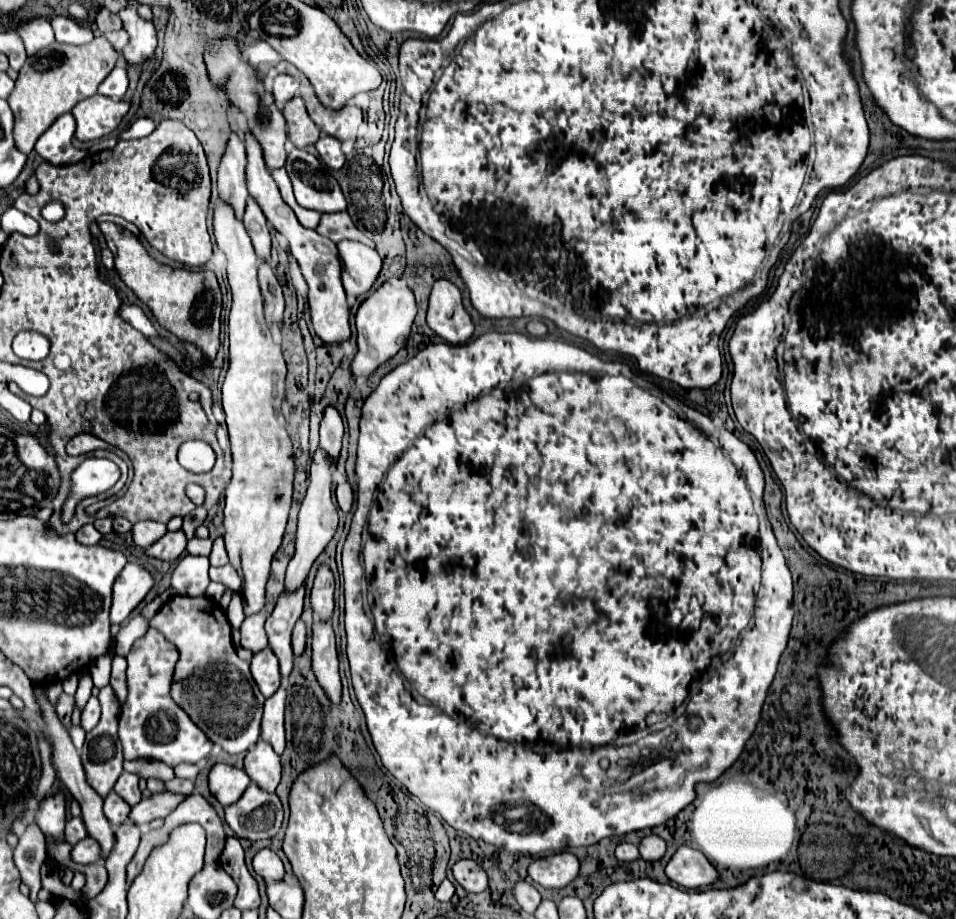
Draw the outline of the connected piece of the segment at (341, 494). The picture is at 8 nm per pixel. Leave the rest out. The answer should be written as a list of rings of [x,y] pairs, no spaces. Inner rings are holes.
[[[346,481],[346,483],[340,483],[340,485],[336,487],[336,501],[338,501],[338,505],[340,505],[342,511],[350,511],[350,509],[352,509],[354,493],[352,493],[352,487],[350,487],[348,481]]]

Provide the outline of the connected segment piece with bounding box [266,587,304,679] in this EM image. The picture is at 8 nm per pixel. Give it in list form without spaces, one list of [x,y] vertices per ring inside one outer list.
[[[304,587],[294,591],[292,595],[282,593],[278,599],[276,609],[272,615],[266,619],[266,633],[268,633],[268,643],[274,655],[280,661],[280,673],[284,679],[288,679],[292,671],[292,645],[290,645],[290,635],[294,629],[294,623],[300,619],[302,613],[302,601],[304,601]]]

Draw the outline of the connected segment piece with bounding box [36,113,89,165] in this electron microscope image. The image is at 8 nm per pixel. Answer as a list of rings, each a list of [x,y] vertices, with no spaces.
[[[70,113],[60,115],[36,141],[38,155],[52,165],[74,165],[88,156],[88,152],[72,145],[76,121]]]

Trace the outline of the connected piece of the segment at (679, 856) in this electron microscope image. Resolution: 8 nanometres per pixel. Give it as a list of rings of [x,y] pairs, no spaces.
[[[680,847],[666,865],[666,877],[686,889],[706,889],[718,879],[718,873],[704,853],[692,847]]]

